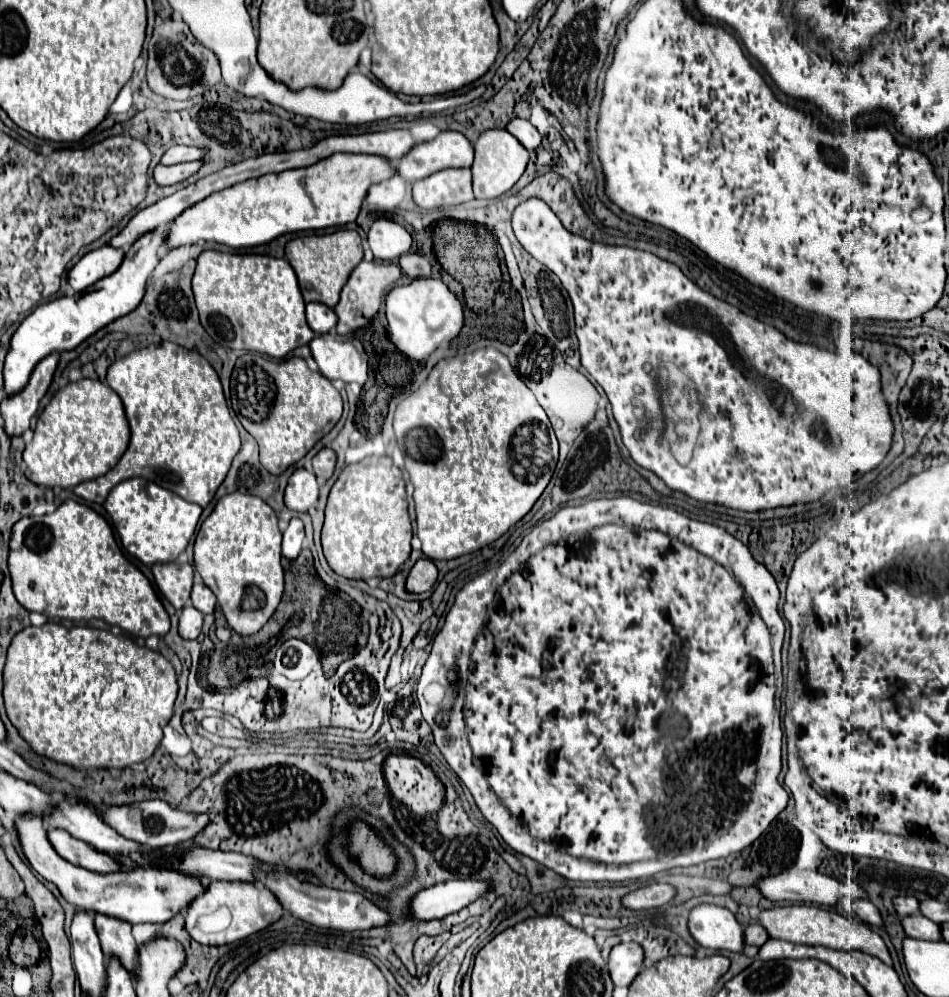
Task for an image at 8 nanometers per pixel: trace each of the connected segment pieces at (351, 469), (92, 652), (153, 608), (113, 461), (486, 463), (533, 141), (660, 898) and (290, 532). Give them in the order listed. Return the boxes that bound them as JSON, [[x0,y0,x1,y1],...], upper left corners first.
[[321,457,411,579],[3,621,177,769],[9,499,169,637],[23,379,129,487],[393,349,559,559],[505,117,541,151],[621,883,675,911],[283,519,305,561]]

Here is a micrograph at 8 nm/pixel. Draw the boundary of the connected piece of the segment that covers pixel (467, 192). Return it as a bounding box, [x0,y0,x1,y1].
[413,169,473,209]

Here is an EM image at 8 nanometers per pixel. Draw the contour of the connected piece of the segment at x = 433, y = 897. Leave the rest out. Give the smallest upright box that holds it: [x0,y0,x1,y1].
[411,881,487,919]

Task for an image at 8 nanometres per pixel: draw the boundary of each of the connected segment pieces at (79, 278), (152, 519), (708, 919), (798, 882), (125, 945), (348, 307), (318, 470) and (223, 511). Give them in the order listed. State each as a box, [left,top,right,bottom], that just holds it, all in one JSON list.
[[69,245,125,293],[103,477,203,565],[687,903,743,951],[755,869,865,907],[95,915,139,979],[335,261,401,335],[313,447,335,485],[195,493,283,635]]

